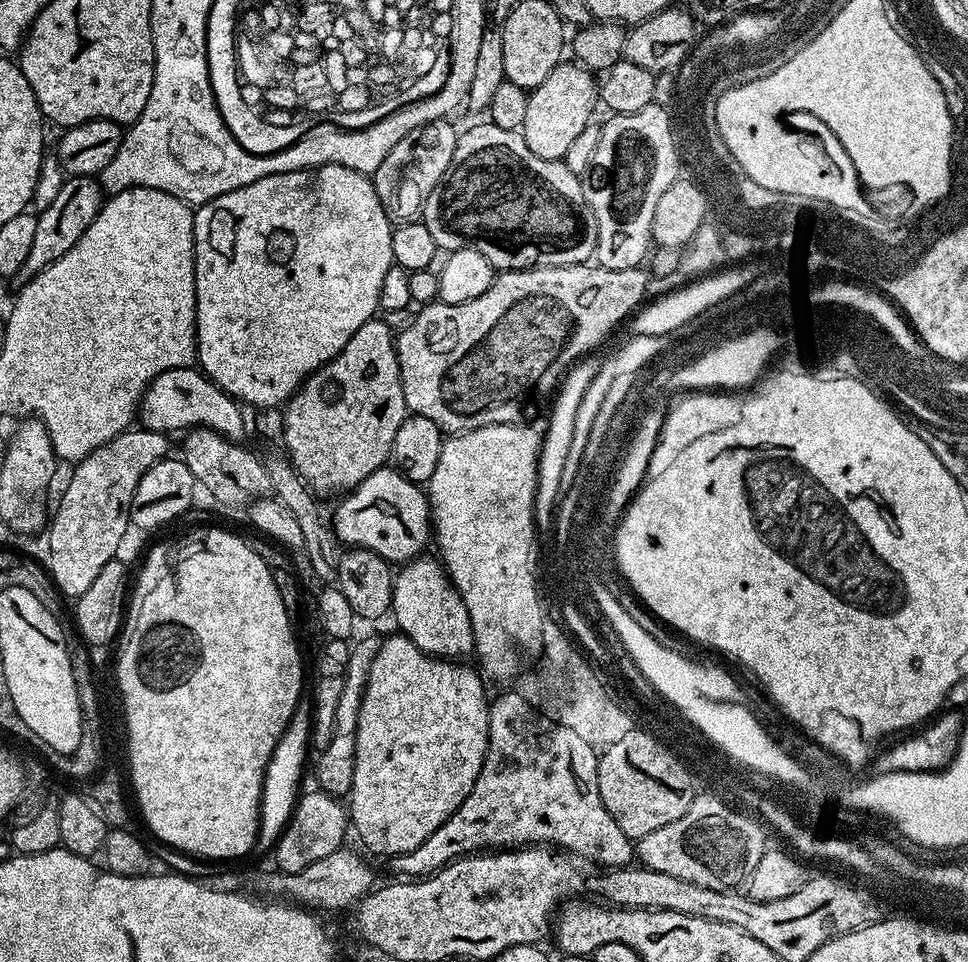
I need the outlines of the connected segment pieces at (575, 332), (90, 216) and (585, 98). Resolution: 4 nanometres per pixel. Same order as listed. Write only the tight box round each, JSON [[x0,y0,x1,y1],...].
[[396,262,649,434],[15,176,106,281],[522,62,598,160]]

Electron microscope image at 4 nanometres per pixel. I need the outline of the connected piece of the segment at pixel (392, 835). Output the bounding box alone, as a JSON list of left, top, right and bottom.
[350,634,490,858]

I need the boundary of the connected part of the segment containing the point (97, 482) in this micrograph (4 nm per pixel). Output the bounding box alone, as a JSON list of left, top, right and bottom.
[46,426,169,598]

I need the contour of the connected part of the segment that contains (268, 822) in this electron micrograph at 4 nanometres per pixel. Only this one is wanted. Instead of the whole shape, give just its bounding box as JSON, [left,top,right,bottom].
[253,696,312,854]

